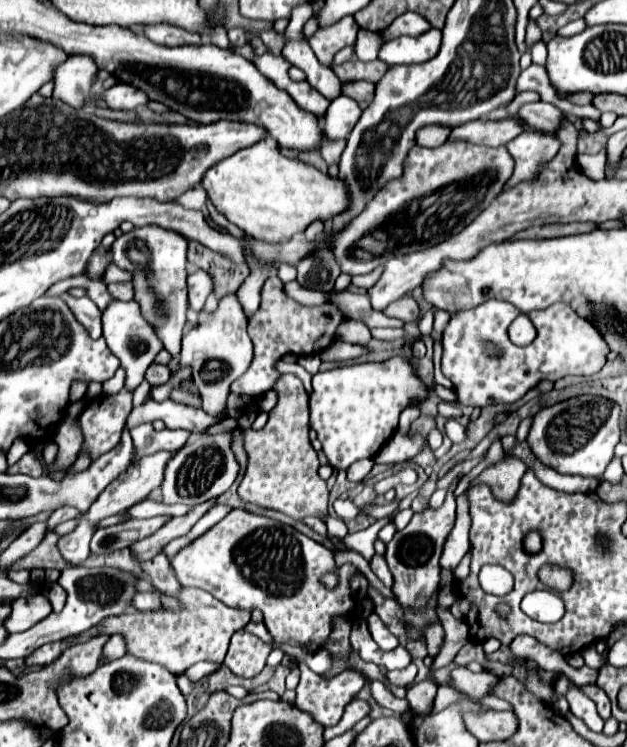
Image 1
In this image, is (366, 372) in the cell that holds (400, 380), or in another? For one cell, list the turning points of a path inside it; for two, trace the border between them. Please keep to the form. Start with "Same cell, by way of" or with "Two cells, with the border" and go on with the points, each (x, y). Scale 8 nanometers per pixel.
Same cell, by way of (383, 377)

